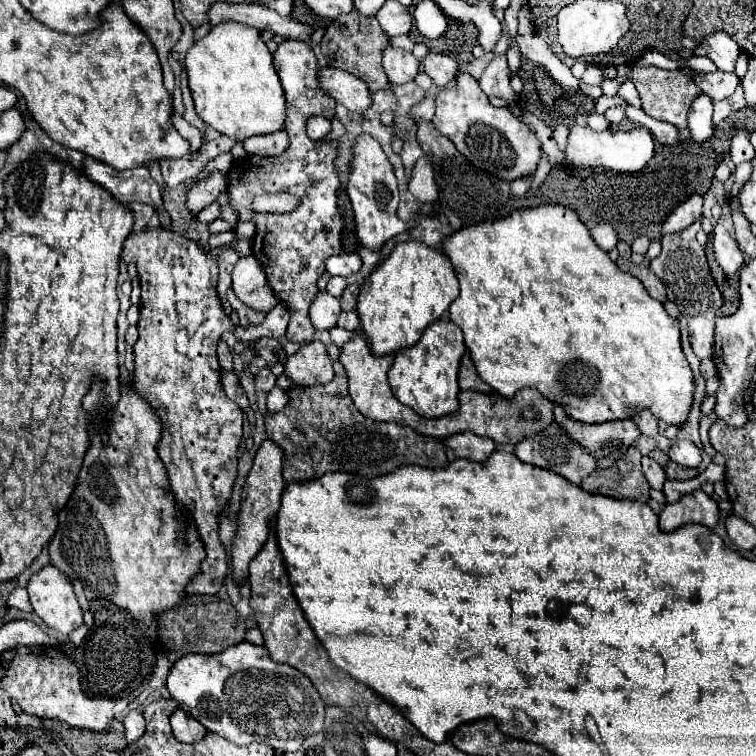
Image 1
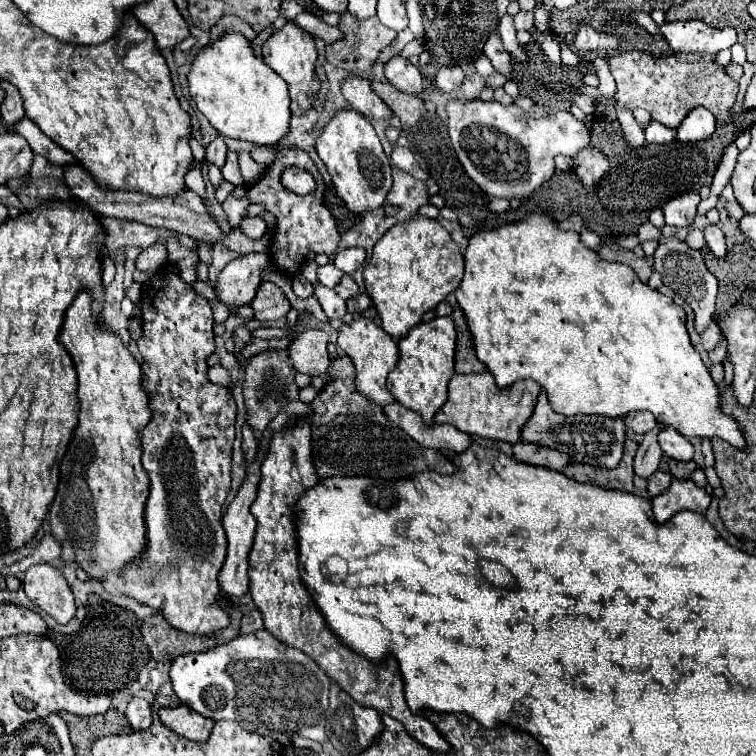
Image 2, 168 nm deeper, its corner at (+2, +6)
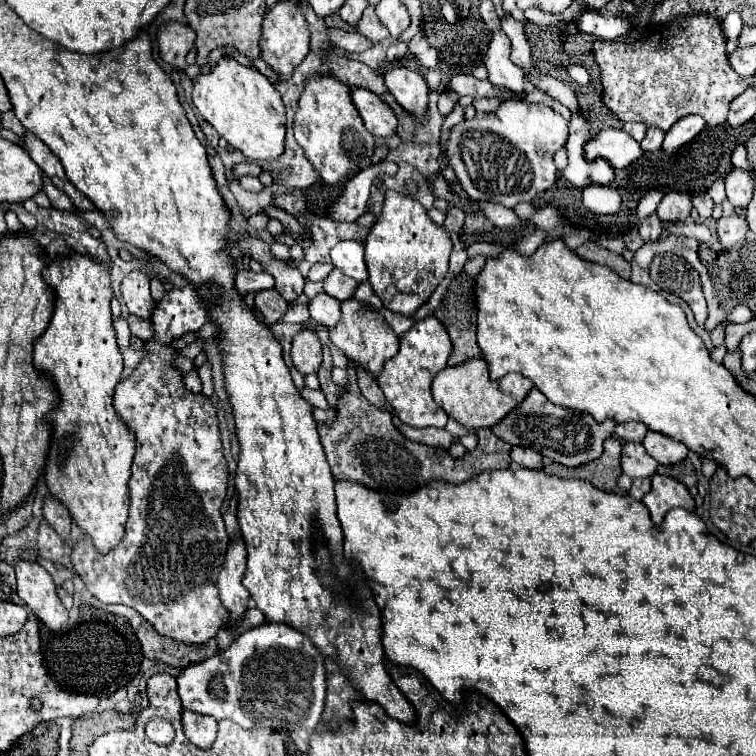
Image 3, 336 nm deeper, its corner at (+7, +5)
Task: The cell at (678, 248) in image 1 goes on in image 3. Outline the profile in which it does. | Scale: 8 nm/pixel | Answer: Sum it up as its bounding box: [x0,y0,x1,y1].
[650,252,708,326]

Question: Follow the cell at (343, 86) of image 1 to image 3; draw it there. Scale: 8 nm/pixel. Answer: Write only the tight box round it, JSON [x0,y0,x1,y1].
[352,88,398,138]

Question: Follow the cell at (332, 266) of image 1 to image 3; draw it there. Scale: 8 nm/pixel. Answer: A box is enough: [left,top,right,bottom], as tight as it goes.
[330,240,368,282]

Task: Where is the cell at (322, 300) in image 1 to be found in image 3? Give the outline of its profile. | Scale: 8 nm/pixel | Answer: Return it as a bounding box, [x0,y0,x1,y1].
[308,292,342,328]

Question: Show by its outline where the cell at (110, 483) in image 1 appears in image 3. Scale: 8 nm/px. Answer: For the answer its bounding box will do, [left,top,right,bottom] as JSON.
[34,252,136,552]

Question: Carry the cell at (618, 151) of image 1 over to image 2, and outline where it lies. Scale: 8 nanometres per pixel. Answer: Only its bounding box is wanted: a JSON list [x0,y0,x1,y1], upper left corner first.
[447,99,589,199]

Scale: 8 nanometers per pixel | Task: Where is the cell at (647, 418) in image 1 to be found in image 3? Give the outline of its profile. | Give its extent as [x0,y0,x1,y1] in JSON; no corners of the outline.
[616,422,648,442]

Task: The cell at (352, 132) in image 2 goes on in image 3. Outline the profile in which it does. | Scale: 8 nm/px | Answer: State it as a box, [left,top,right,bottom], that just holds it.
[294,76,374,186]

